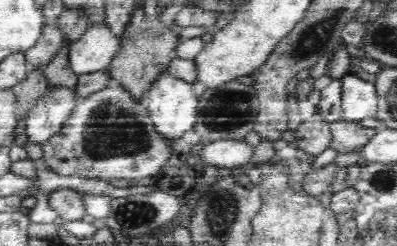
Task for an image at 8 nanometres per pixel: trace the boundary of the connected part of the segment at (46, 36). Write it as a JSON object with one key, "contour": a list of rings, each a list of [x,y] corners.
{"contour":[[[60,20],[45,24],[36,44],[25,51],[30,69],[48,65],[61,48],[64,38],[64,33],[60,30]]]}

